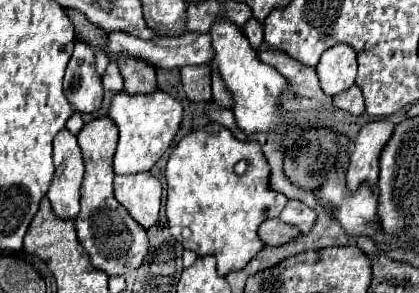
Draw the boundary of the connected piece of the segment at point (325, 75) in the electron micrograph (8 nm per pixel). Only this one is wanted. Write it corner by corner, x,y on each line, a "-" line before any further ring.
340,43
324,51
320,63
316,65
316,73
324,93
336,95
350,89
356,79
356,67
356,53
350,45

